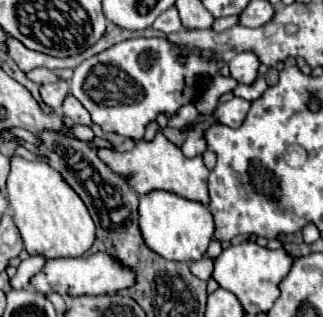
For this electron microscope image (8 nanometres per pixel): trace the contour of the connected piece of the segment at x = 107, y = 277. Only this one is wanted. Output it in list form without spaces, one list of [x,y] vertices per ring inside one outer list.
[[[94,253],[94,255],[84,255],[84,257],[70,257],[70,259],[50,259],[46,265],[30,277],[30,285],[36,293],[52,295],[70,295],[70,297],[80,297],[80,295],[104,295],[104,293],[116,293],[120,289],[126,289],[134,285],[134,271],[126,271],[116,259],[110,259],[106,253]]]

